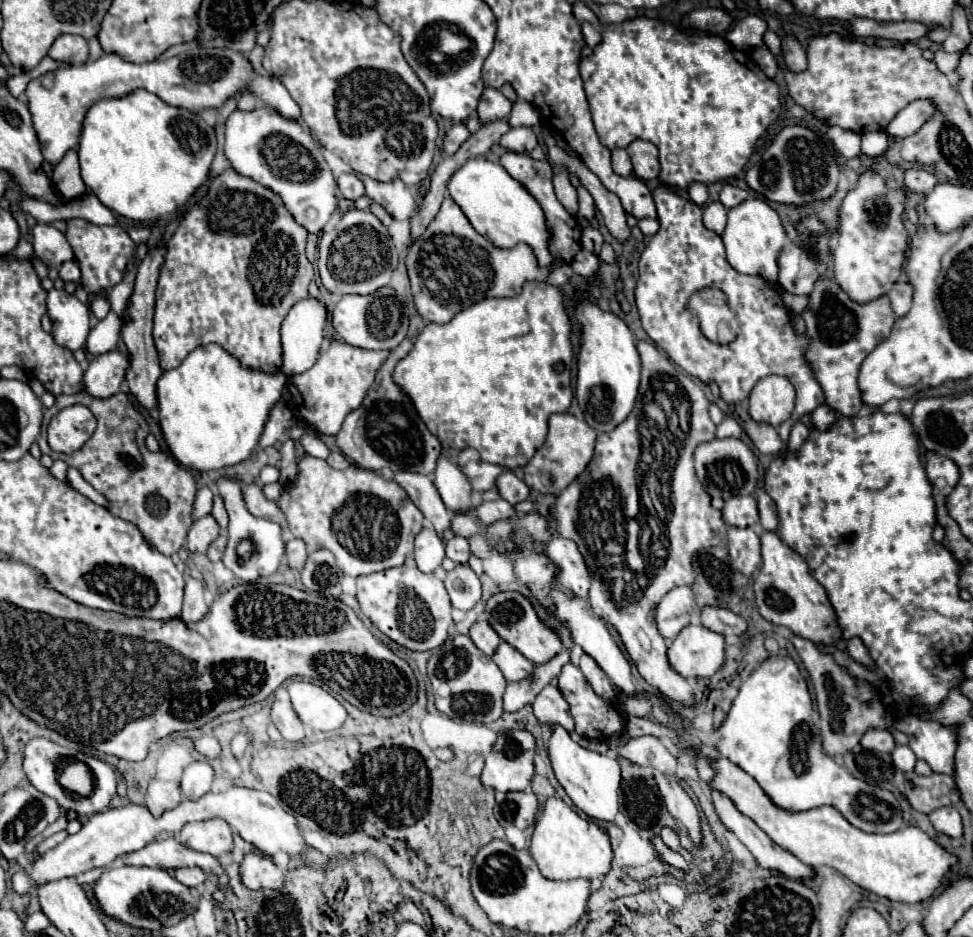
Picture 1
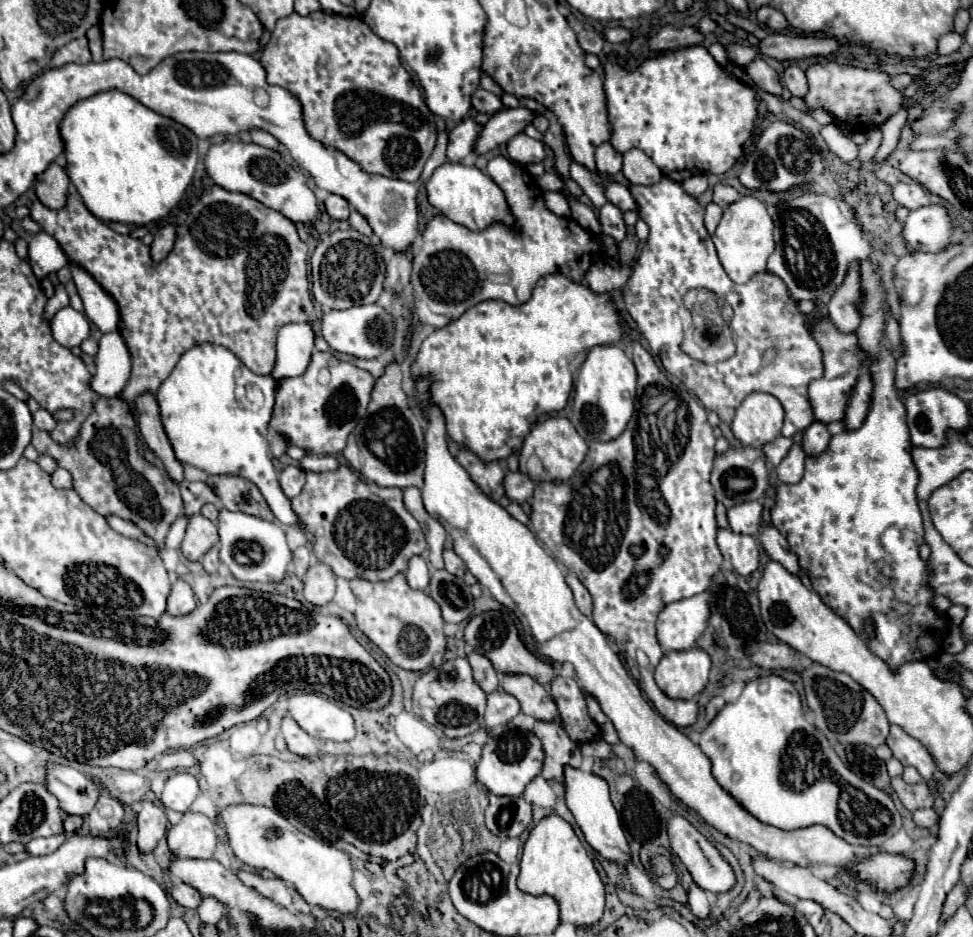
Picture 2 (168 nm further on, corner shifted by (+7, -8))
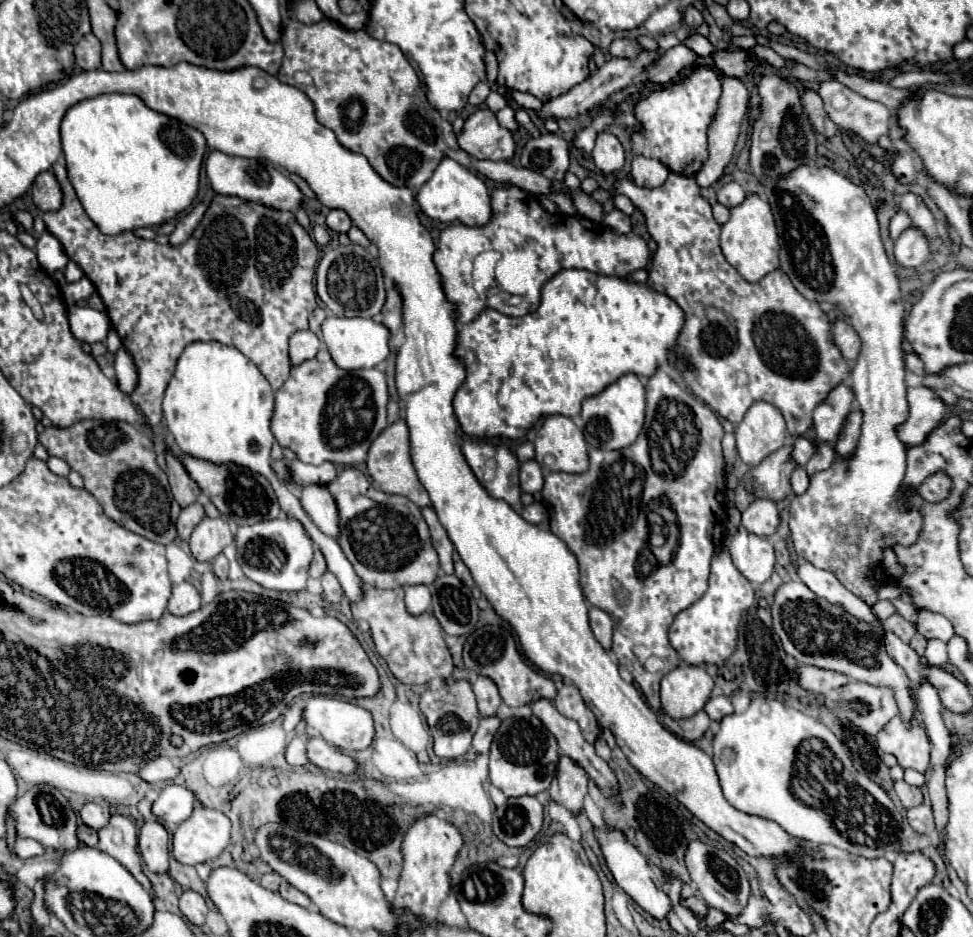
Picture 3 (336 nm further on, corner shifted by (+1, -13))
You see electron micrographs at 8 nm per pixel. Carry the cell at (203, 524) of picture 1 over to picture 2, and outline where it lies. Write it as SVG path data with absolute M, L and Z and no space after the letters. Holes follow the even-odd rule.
M194 514L188 520L186 536L182 540L182 554L188 560L200 560L218 542L218 528L202 514Z

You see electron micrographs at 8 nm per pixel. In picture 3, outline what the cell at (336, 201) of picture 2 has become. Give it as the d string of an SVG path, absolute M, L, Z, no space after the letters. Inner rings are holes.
M330 209L326 217L326 225L336 233L346 233L352 227L352 219L342 209Z

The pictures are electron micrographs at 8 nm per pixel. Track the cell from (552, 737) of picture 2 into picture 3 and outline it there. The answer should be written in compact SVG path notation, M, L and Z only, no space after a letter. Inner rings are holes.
M560 755L558 771L548 791L550 797L562 803L570 813L578 813L582 809L582 799L588 793L588 775L574 763L574 759Z

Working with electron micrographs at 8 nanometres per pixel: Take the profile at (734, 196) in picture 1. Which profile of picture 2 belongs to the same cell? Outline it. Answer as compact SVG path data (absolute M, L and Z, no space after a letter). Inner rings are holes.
M726 184L714 186L714 202L720 208L728 208L732 202L736 202L736 198L740 198L740 194L732 186L726 186Z

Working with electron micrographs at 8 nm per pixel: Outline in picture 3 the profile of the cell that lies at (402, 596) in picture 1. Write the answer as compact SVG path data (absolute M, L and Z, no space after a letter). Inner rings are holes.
M364 587L362 599L352 603L354 619L366 619L376 645L376 651L386 659L390 671L402 683L428 683L434 677L448 679L452 675L452 657L444 643L444 631L438 627L434 613L410 615L404 605L404 589L380 591L376 587Z

